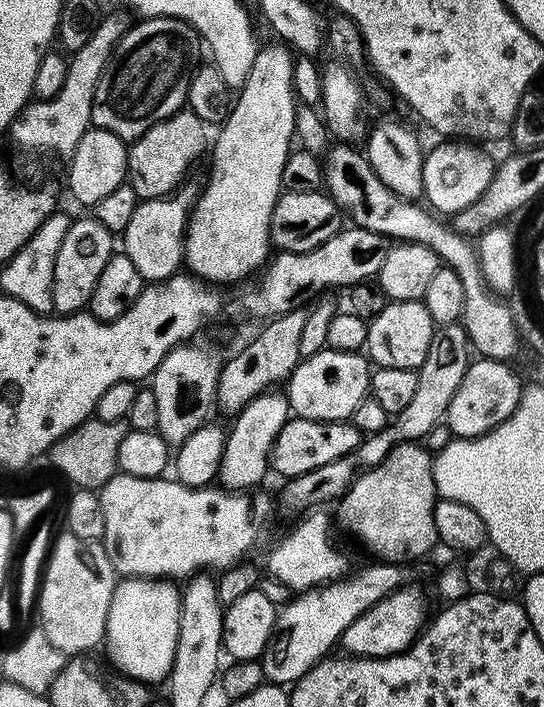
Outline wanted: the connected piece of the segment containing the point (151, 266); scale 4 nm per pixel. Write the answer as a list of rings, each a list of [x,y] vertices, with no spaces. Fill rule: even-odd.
[[[184,186],[171,196],[163,196],[157,200],[142,200],[130,217],[129,225],[123,230],[123,255],[134,262],[138,274],[146,282],[165,280],[168,276],[177,275],[184,258],[184,234],[188,227],[188,213],[196,203],[197,189]]]

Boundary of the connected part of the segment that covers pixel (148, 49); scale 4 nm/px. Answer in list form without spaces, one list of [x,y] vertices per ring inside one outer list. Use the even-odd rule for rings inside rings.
[[[153,16],[133,23],[122,39],[116,43],[112,57],[100,76],[94,90],[91,127],[105,128],[126,142],[137,140],[150,126],[170,118],[185,107],[188,98],[188,84],[192,66],[192,43],[197,43],[197,33],[184,20],[175,20],[172,16]]]

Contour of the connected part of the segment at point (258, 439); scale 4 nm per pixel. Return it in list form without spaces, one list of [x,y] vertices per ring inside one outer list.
[[[269,390],[256,396],[240,411],[225,435],[222,462],[217,483],[225,491],[249,491],[270,472],[271,450],[282,426],[290,418],[287,395],[280,390]]]

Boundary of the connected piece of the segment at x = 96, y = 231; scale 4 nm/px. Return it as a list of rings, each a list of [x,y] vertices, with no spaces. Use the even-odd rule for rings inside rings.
[[[87,214],[79,220],[73,219],[70,231],[58,249],[58,258],[54,258],[54,282],[52,283],[52,312],[70,316],[74,312],[85,311],[92,303],[94,286],[98,286],[98,278],[106,267],[106,262],[114,255],[112,248],[114,234],[96,220],[92,214]]]

